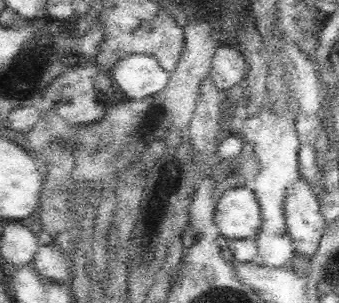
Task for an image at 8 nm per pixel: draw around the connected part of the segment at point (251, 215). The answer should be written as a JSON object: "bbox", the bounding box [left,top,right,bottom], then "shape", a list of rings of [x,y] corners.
{"bbox":[213,187,263,239],"shape":[[[251,187],[229,188],[217,195],[213,223],[226,239],[255,238],[261,231],[263,216]]]}

